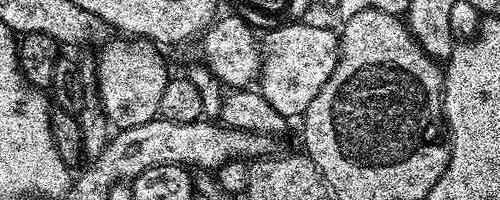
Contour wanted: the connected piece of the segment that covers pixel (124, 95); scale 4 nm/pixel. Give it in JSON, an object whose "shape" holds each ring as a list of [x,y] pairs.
{"shape":[[[118,38],[108,44],[101,45],[102,53],[97,53],[98,88],[100,102],[106,111],[107,118],[115,129],[121,130],[132,126],[144,126],[144,122],[155,119],[160,110],[160,94],[164,94],[164,86],[172,79],[166,73],[166,60],[161,56],[159,45],[143,38]]]}

